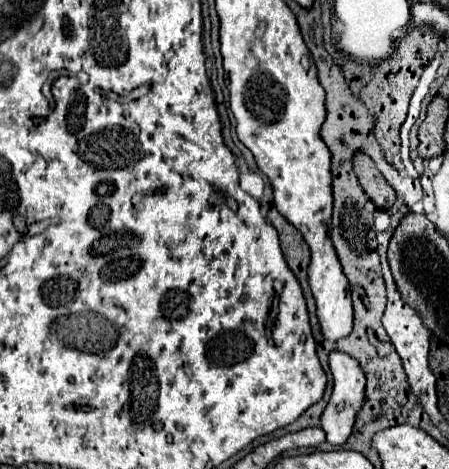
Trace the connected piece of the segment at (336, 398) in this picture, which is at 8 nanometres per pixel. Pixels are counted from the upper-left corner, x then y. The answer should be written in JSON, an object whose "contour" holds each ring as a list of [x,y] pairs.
{"contour":[[[332,351],[330,357],[328,357],[328,363],[330,363],[330,371],[332,371],[332,377],[334,377],[334,389],[332,389],[332,397],[320,417],[320,425],[326,433],[326,441],[330,445],[342,445],[348,435],[352,433],[352,425],[354,425],[354,417],[356,413],[360,411],[360,405],[364,403],[364,385],[366,385],[366,379],[364,379],[364,373],[360,369],[360,365],[348,357],[346,353],[340,353],[340,351]]]}

